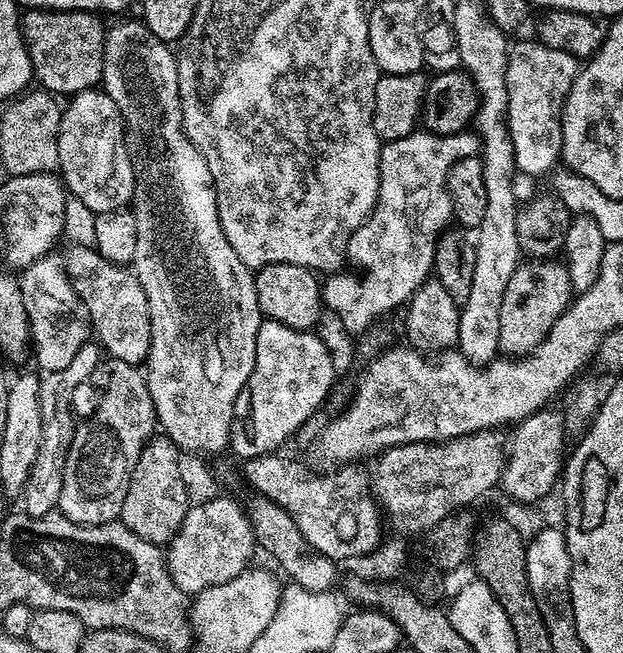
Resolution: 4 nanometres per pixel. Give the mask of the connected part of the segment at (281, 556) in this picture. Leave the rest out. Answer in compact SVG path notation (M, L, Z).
M256 494L253 497L252 501L247 501L246 511L257 545L261 549L265 548L276 559L277 566L289 576L287 579L291 583L305 587L308 591L331 593L336 588L337 561L311 548L306 538L302 538L302 530L298 530L294 518L290 518L286 510L265 496Z

